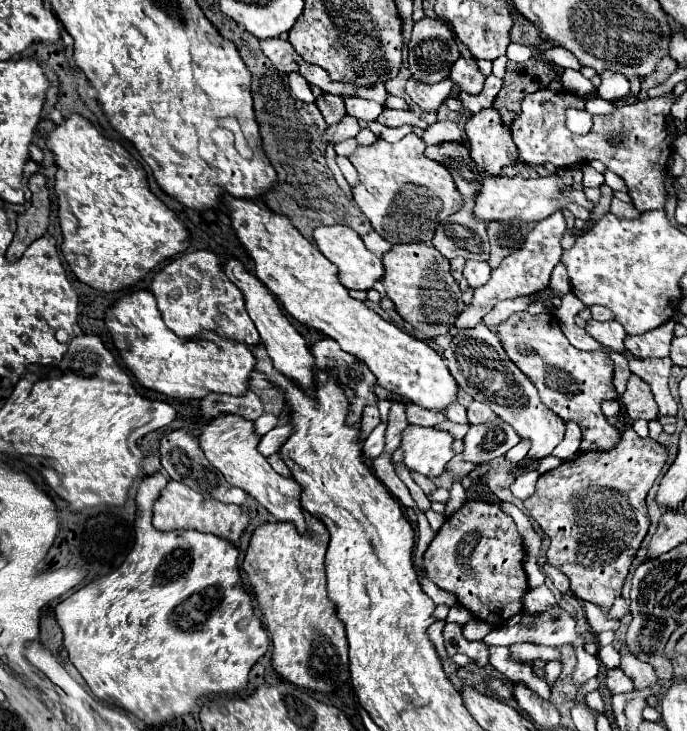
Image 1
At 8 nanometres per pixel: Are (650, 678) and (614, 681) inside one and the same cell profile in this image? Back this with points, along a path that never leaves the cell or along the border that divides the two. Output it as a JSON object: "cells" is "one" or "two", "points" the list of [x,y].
{"cells":"two","points":[[620,667],[633,681],[634,688]]}

